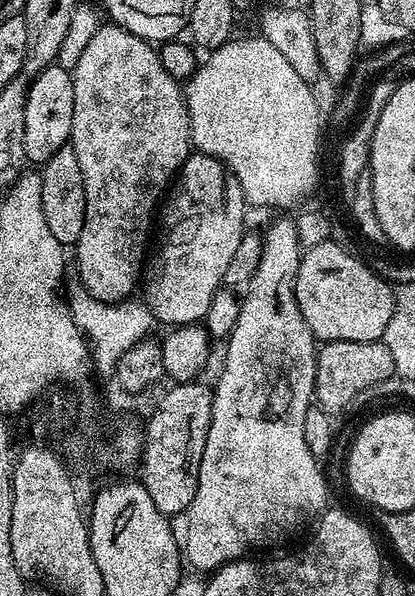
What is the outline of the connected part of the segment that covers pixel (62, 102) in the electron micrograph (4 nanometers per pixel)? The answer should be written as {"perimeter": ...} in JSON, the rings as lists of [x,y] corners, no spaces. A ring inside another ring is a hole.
{"perimeter":[[[57,63],[46,67],[32,80],[26,99],[26,127],[24,128],[24,155],[33,166],[42,167],[54,155],[65,148],[72,136],[74,123],[74,83],[72,74]]]}

